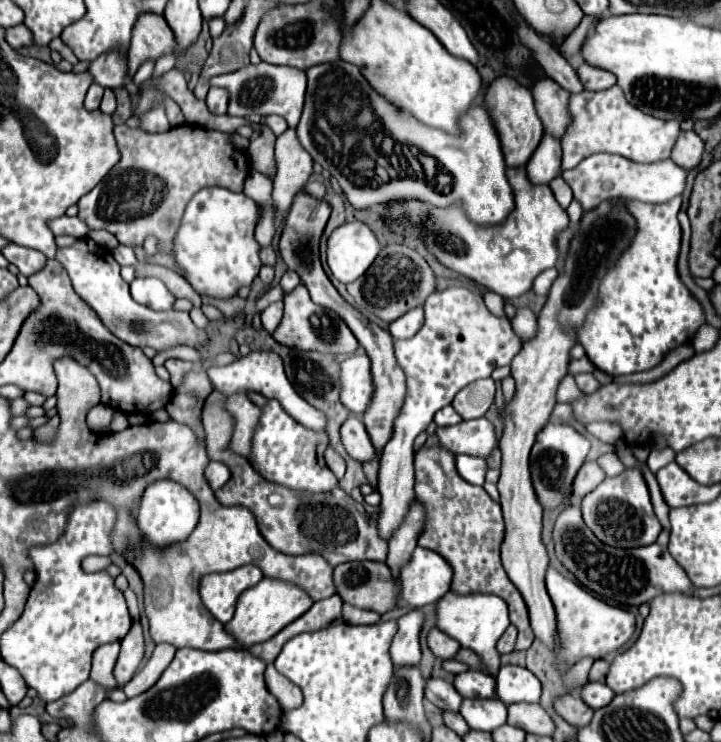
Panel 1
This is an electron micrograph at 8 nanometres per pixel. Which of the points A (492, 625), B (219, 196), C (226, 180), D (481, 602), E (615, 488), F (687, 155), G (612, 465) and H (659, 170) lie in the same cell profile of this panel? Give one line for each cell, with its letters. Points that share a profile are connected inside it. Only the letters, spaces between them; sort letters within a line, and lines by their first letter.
A D
B
C
E
F
G
H

